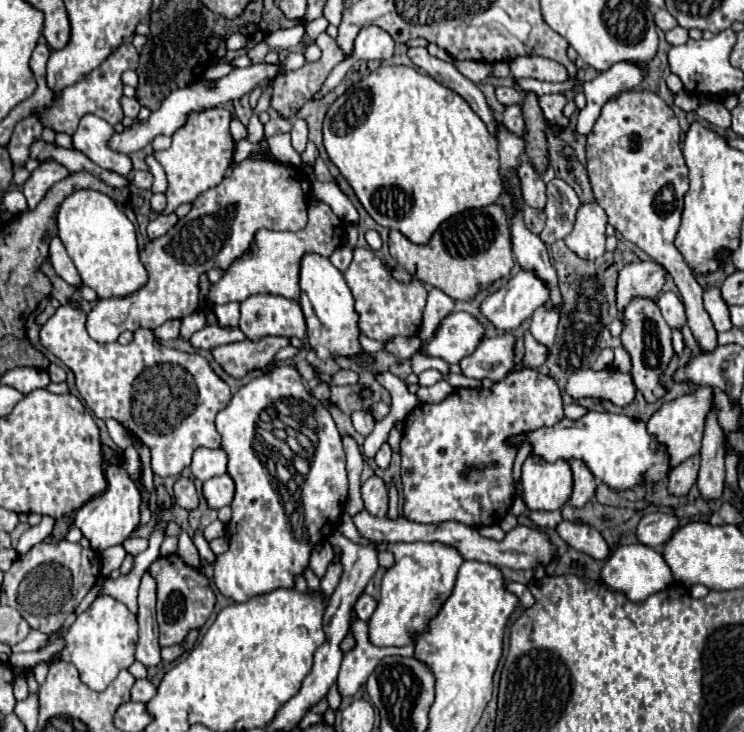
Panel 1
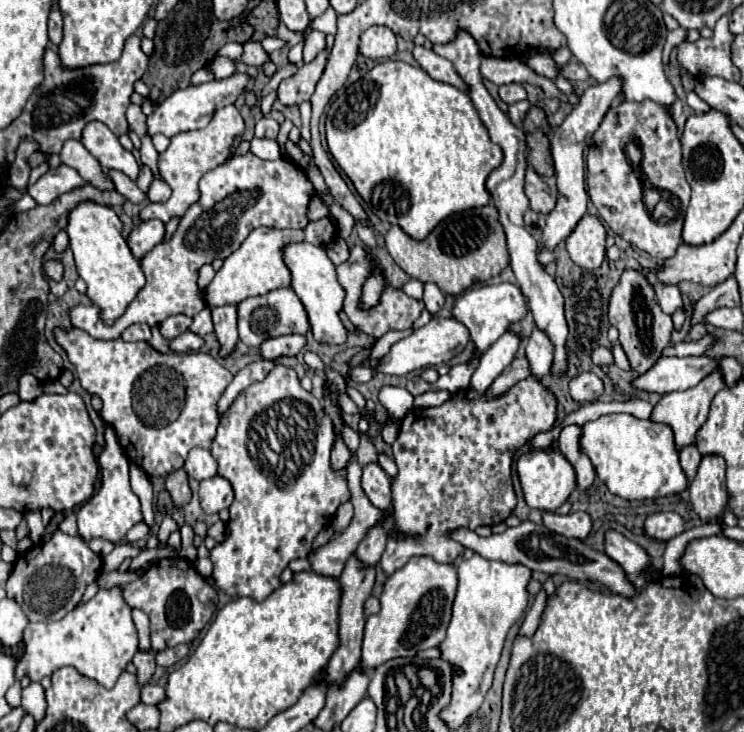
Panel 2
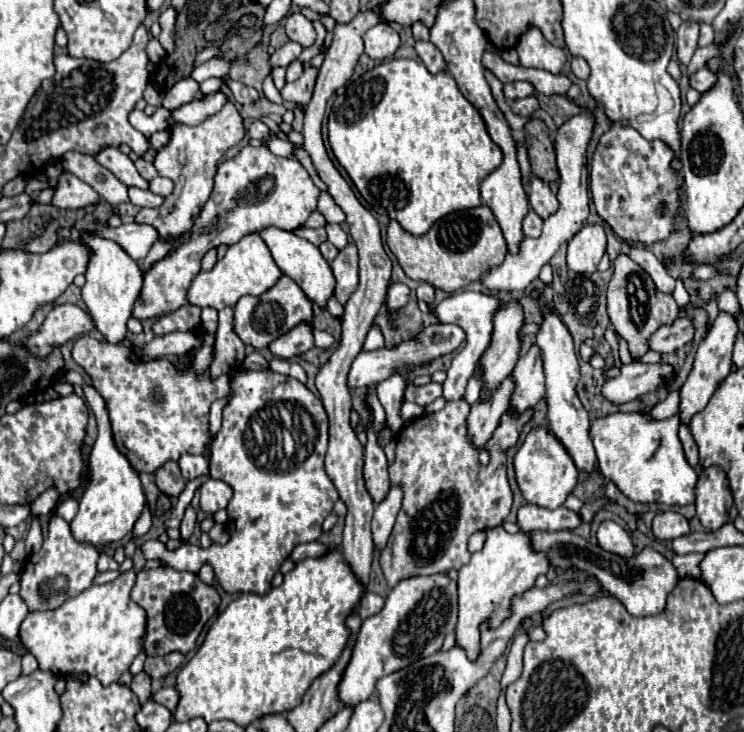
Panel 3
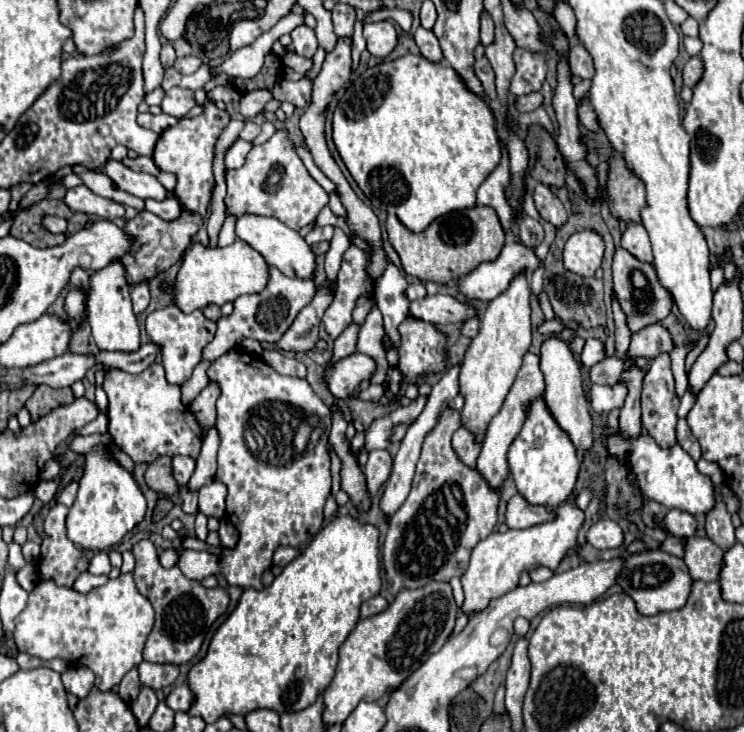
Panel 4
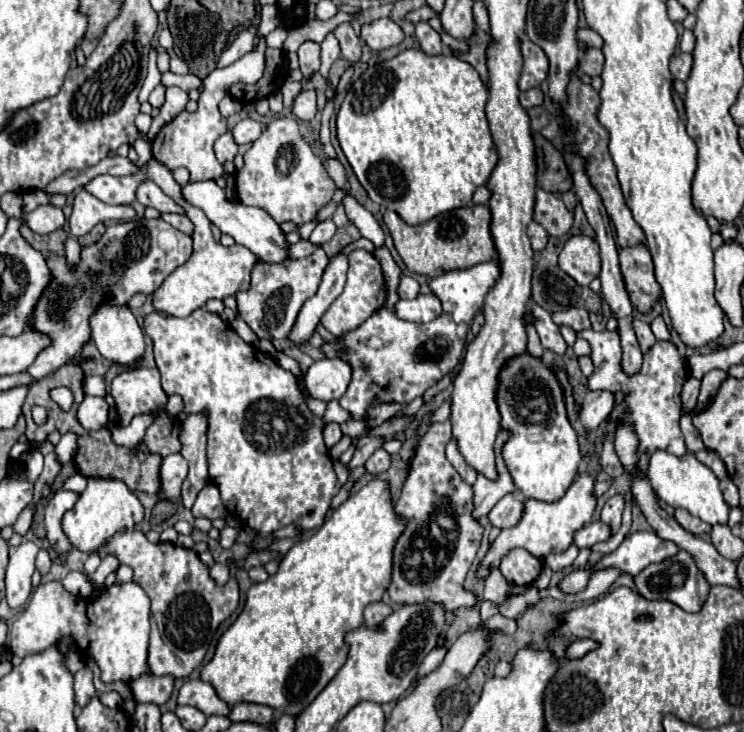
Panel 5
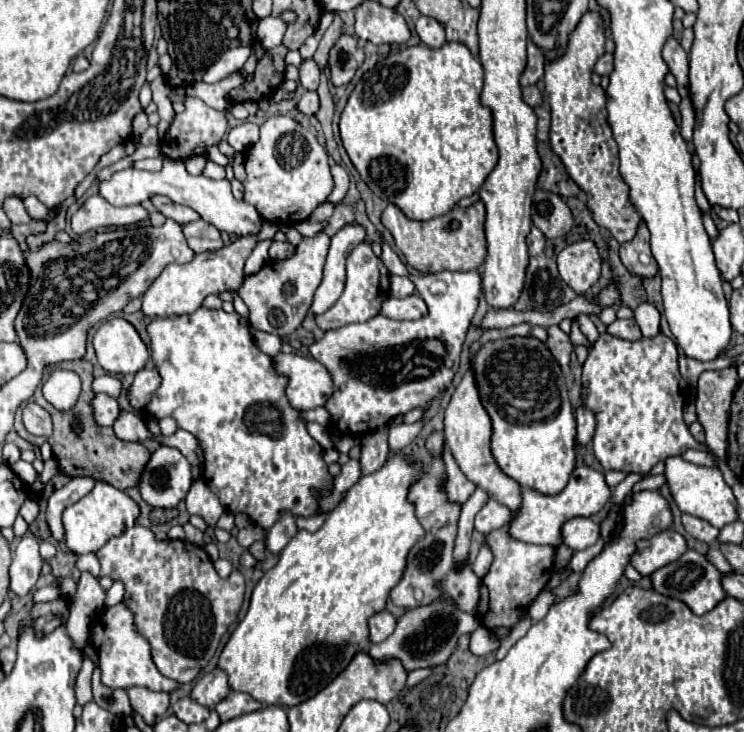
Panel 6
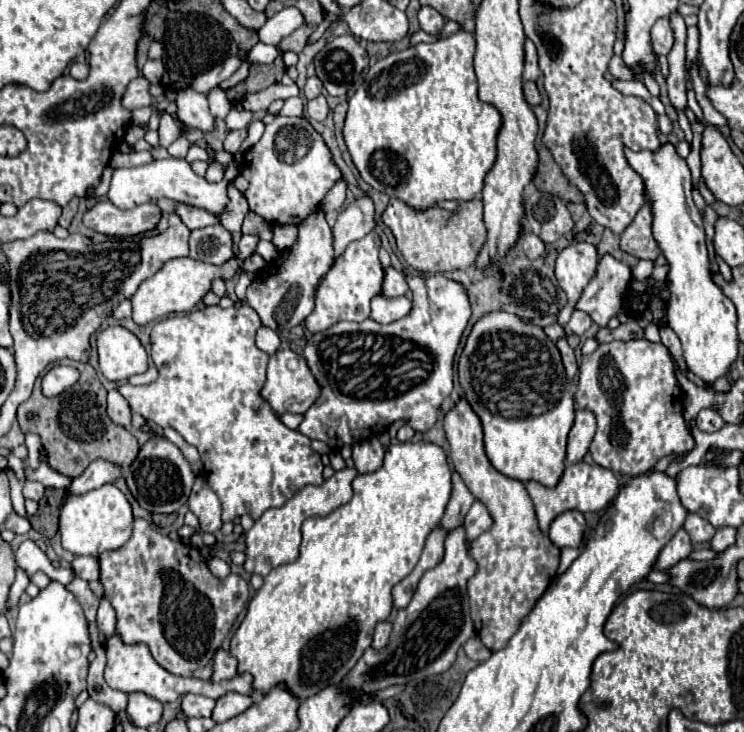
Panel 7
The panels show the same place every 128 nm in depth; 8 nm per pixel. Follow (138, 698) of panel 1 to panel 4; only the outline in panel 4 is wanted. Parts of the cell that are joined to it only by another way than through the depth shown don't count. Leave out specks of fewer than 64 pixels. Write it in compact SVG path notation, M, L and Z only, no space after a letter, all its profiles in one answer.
M182 684L182 686L172 688L172 692L170 692L168 698L166 698L166 704L168 704L174 712L178 712L178 710L188 712L190 706L192 706L192 702L194 702L194 694L192 694L192 690L188 688L188 684Z

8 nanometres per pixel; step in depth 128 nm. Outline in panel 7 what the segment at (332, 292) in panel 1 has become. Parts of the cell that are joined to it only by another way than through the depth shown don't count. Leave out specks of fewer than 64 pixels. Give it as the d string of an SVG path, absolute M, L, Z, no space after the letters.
M164 158L164 160L152 160L144 166L134 166L134 168L116 168L110 180L110 190L108 190L108 200L116 208L134 208L146 202L156 202L158 198L172 198L182 204L190 204L196 208L204 208L216 216L220 216L228 204L226 196L226 186L228 182L238 174L238 168L230 164L226 170L226 176L220 184L210 184L206 178L194 174L190 164L186 160L178 158Z

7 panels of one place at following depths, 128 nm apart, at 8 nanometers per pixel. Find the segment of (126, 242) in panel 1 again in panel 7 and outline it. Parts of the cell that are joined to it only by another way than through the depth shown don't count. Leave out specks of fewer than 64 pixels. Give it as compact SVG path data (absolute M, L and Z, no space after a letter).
M110 326L98 334L98 358L100 358L100 370L110 382L126 382L134 374L142 374L148 370L148 354L140 340L122 326Z

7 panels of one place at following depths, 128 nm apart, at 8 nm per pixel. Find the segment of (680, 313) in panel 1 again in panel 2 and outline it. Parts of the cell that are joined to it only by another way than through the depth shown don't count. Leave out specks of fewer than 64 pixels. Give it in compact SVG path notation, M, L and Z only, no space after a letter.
M644 270L644 274L646 274L648 282L652 284L652 288L656 290L656 298L658 298L660 306L664 308L664 312L674 314L676 308L682 308L682 306L684 306L684 304L682 304L682 296L680 296L678 286L662 284L662 282L656 278L656 274L654 274L652 270Z

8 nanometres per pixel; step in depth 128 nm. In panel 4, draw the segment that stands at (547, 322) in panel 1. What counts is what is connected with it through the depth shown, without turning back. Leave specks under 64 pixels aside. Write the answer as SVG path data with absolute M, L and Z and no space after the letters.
M526 352L524 354L524 364L506 396L506 402L500 410L500 414L492 420L490 428L488 428L488 436L482 444L482 450L480 450L480 456L478 456L478 474L486 480L486 484L490 486L490 490L494 492L500 492L506 478L508 478L508 462L506 462L506 452L508 452L508 446L512 444L512 440L518 436L522 424L524 424L524 412L528 408L528 404L536 398L536 396L542 396L544 392L544 374L540 370L540 356L538 354L532 354L532 352Z

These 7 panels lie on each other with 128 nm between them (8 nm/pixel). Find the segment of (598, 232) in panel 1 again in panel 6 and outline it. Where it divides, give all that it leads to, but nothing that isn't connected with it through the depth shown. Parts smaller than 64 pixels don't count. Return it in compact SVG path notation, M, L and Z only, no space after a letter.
M580 240L558 254L558 272L574 292L588 292L600 278L600 254L592 240Z

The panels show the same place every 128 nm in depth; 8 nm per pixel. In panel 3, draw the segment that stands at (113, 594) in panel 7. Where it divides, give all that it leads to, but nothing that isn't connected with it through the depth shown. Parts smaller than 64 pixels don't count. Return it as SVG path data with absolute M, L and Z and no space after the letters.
M168 566L154 570L140 570L132 588L132 600L148 614L148 630L144 650L148 656L164 656L170 652L190 652L208 620L218 612L220 594L216 588L204 584L192 572L178 572Z

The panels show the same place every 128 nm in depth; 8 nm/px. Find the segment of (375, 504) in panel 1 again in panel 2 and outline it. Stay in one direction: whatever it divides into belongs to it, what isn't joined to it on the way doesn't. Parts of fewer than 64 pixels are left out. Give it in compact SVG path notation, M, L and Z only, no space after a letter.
M370 462L362 468L362 488L366 496L376 504L376 508L390 508L392 492L390 492L390 476L382 470L378 462Z

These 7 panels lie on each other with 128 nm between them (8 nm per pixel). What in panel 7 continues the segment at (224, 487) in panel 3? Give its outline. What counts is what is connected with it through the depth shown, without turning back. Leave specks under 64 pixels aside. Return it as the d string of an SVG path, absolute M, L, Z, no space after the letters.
M198 476L196 482L194 482L192 494L188 498L188 506L198 516L202 532L216 532L216 530L220 530L220 526L222 526L222 520L220 520L220 500L212 492L212 488L208 488L208 482L202 476Z

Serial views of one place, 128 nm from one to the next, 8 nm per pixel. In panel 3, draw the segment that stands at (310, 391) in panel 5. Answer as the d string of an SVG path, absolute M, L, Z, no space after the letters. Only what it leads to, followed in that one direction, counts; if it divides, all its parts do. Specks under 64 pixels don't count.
M434 324L434 326L428 326L416 340L402 342L398 348L380 348L380 350L374 350L374 352L364 352L362 350L350 366L346 384L348 384L348 388L374 386L380 380L386 380L392 374L392 368L400 368L400 372L406 372L412 366L418 366L418 364L428 362L428 360L436 360L442 354L448 354L448 352L456 350L464 342L464 338L466 338L464 330L456 324Z

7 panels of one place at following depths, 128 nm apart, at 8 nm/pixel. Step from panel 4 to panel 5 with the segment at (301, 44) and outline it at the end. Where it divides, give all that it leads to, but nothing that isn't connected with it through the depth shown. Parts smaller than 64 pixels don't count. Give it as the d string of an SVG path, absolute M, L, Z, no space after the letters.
M304 42L298 50L298 58L300 58L300 72L304 74L304 78L312 78L318 68L320 68L320 44L316 42Z

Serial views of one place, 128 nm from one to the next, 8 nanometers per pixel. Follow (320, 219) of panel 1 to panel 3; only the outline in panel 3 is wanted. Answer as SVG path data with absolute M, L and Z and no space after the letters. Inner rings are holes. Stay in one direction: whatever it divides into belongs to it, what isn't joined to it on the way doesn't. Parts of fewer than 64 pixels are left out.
M298 228L298 230L294 230L294 232L296 232L298 236L310 240L314 246L320 246L320 244L326 240L326 230L324 230L324 228L316 228L316 230L312 230L312 228ZM246 234L240 242L228 246L224 258L220 258L212 270L200 270L198 276L192 280L188 292L186 292L186 300L192 306L200 306L200 308L224 308L224 306L234 306L242 296L250 294L250 296L260 296L264 294L268 288L272 288L276 284L276 280L282 276L280 268L276 266L276 262L272 260L272 254L268 252L268 246L264 244L264 240L260 240L260 236L254 234Z

